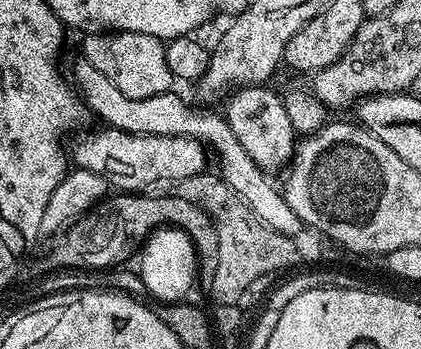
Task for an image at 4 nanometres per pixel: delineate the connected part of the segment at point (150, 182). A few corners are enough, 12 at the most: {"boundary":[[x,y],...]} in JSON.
{"boundary":[[116,128],[83,136],[75,168],[139,194],[193,178],[209,152],[184,136]]}

